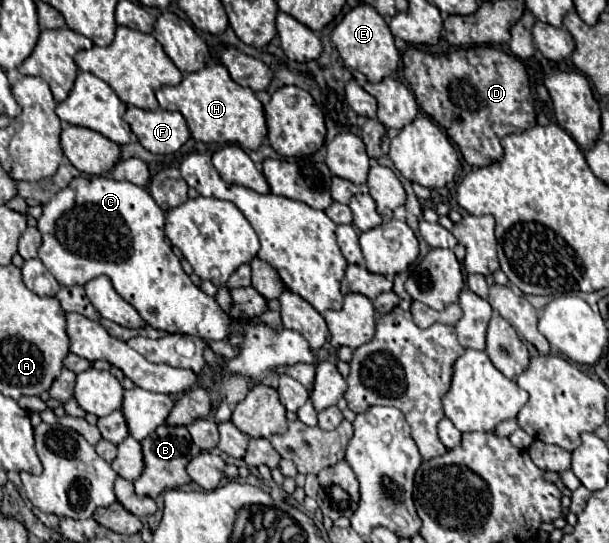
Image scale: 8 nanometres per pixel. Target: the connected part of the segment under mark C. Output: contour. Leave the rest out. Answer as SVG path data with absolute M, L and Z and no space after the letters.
M97 175L75 177L63 191L59 191L45 207L37 223L43 235L43 245L39 249L39 259L49 269L49 273L59 281L59 285L73 287L85 285L89 273L103 273L111 279L115 291L131 303L149 327L163 329L167 333L183 333L201 339L221 341L229 329L229 317L221 311L217 301L205 295L189 275L183 271L179 257L173 253L165 239L165 213L153 201L147 189L137 187L129 181L113 181Z

